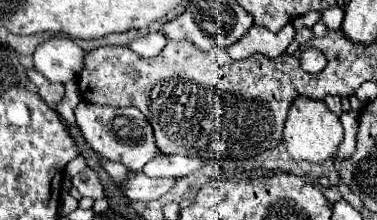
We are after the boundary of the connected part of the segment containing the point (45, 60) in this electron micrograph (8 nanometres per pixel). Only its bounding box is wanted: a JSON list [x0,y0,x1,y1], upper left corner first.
[32,37,86,83]

